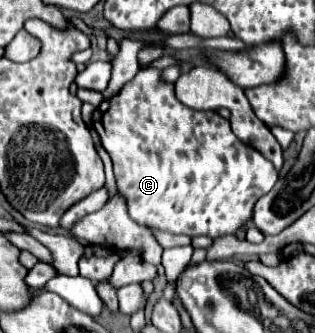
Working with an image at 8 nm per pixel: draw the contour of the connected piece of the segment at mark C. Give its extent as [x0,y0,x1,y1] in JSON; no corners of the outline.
[93,47,279,239]

